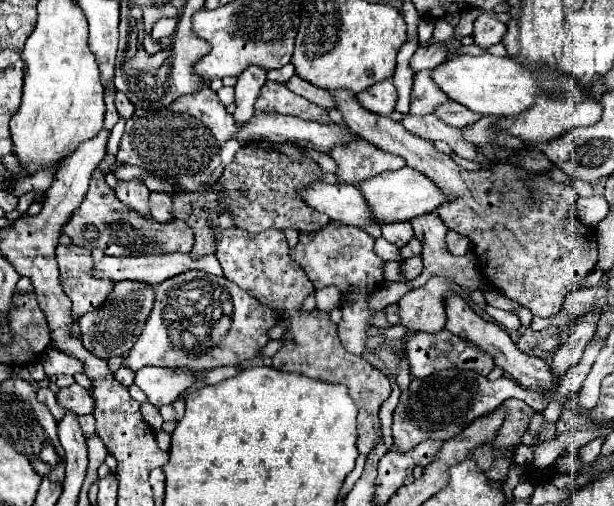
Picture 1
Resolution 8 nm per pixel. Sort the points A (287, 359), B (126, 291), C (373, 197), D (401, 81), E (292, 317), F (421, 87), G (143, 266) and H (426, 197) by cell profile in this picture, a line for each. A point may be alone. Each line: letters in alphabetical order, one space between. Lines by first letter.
A E
B
C H
D
F
G

